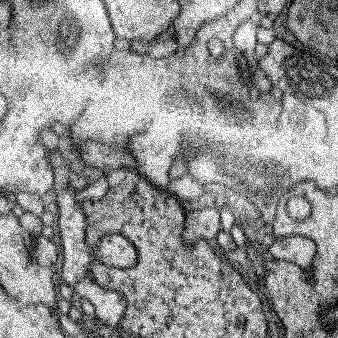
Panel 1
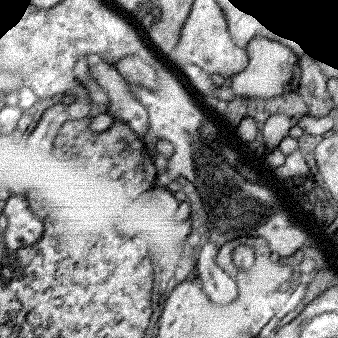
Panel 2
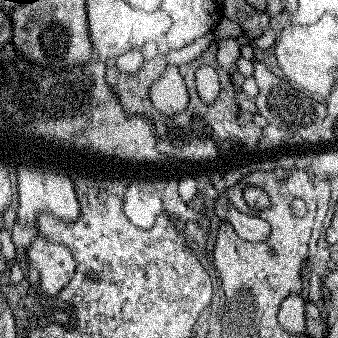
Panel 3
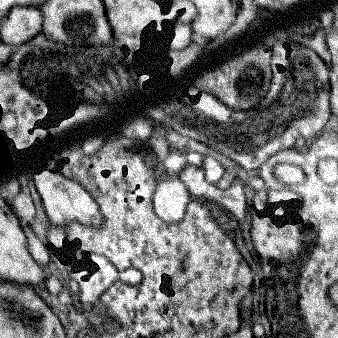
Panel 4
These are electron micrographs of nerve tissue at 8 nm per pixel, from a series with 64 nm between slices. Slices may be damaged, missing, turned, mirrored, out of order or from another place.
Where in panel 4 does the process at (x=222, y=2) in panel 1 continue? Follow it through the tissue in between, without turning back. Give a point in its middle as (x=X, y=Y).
(x=217, y=6)

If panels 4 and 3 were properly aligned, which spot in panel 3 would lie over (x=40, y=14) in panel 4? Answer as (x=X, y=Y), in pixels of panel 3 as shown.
(x=16, y=14)

